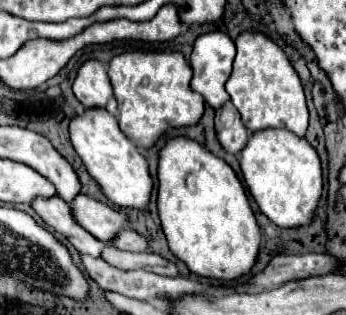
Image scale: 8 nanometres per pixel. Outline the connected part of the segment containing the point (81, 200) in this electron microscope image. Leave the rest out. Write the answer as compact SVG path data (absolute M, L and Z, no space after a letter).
M77 194L69 206L73 208L73 216L81 220L81 226L103 242L111 240L127 222L127 216L123 212L117 212L85 194Z

